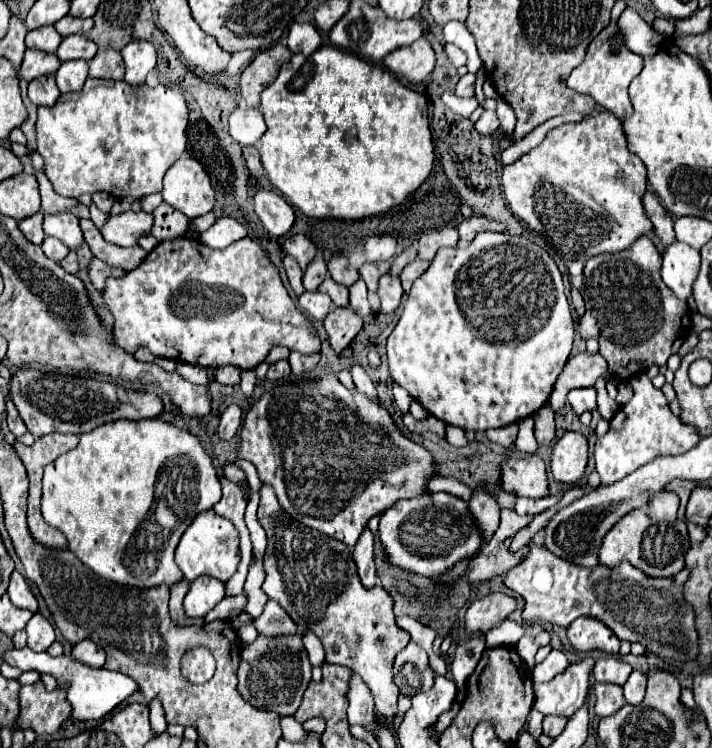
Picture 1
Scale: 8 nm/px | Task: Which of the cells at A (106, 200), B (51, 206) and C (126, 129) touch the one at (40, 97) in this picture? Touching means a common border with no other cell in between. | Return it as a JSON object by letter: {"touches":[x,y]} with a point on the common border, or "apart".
{"A":"apart","B":"apart","C":{"touches":[52,104]}}

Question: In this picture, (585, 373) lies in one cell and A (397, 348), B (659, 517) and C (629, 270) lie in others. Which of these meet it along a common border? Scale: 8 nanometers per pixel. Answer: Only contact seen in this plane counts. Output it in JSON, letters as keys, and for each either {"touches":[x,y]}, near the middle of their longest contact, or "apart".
{"A":{"touches":[556,380]},"B":"apart","C":{"touches":[607,365]}}

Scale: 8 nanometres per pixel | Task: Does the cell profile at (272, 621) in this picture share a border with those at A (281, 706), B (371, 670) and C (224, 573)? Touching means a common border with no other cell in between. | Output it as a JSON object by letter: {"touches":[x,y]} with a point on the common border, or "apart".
{"A":{"touches":[277,636]},"B":{"touches":[285,610]},"C":"apart"}

